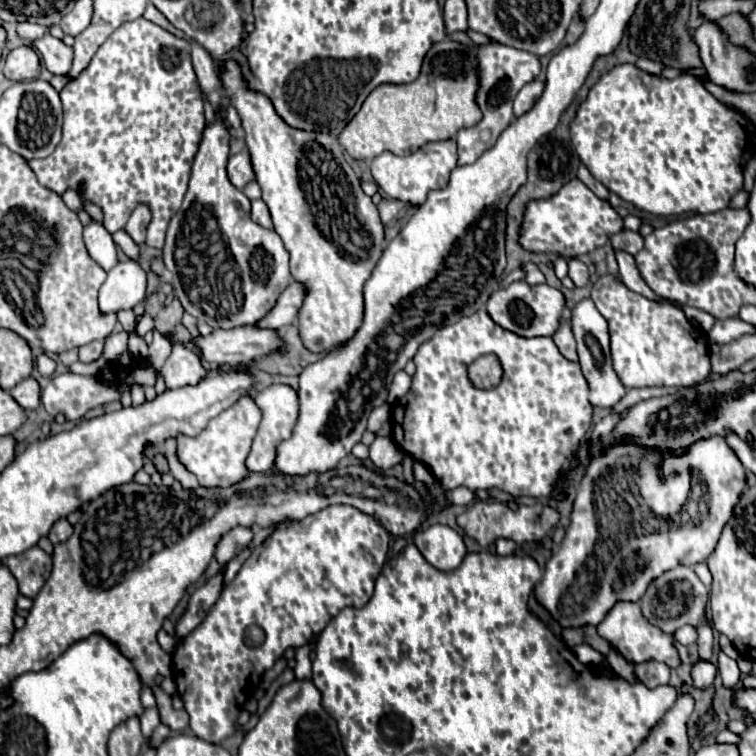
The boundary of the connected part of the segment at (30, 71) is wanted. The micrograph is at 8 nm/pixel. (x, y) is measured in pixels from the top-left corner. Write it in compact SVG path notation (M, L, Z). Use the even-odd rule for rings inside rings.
M18 47L10 51L4 65L4 75L10 81L30 81L40 75L40 59L32 47Z

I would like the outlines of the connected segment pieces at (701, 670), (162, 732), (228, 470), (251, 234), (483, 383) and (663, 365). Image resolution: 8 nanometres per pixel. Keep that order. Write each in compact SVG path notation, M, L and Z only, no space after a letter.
M698 661L692 669L692 679L694 679L694 687L710 687L716 675L716 667L712 663L706 661Z
M160 723L160 725L155 729L150 739L148 739L148 744L150 747L157 748L160 746L162 741L166 739L170 734L170 728L163 723Z
M242 397L234 407L214 417L198 437L178 435L178 459L186 465L188 471L192 471L198 477L202 487L230 487L248 475L244 461L260 421L262 413L256 407L254 399Z
M216 117L210 127L204 129L200 149L192 165L192 177L188 183L188 193L182 207L174 213L166 233L164 265L170 271L172 287L190 315L200 321L206 321L212 329L232 329L240 325L258 323L276 303L278 295L290 285L292 275L288 271L288 251L282 245L282 239L276 231L264 229L262 225L250 219L250 201L236 189L226 175L228 161L228 143L230 135L224 123Z
M484 355L470 365L468 375L476 387L490 389L490 387L496 387L500 383L502 369L500 369L500 363L494 355Z
M602 275L594 283L592 301L610 325L612 367L626 389L656 385L690 387L710 375L708 337L688 321L680 307L650 301L630 291L614 275Z

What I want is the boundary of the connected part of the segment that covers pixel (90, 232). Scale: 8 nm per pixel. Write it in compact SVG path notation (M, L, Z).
M90 221L84 227L84 243L90 253L90 257L104 269L110 271L118 259L116 259L116 243L112 241L112 235L106 231L106 227L98 221Z

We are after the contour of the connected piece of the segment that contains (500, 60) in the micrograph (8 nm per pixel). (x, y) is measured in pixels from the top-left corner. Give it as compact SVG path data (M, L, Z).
M486 43L486 45L476 45L474 47L476 55L478 55L478 95L476 95L476 103L482 111L482 121L478 121L474 127L464 127L462 131L458 131L456 135L456 143L458 143L458 165L466 165L466 163L474 163L484 151L488 151L498 135L512 123L514 113L512 113L512 101L518 95L518 91L534 81L540 71L540 57L530 55L528 51L522 49L514 49L502 43Z

